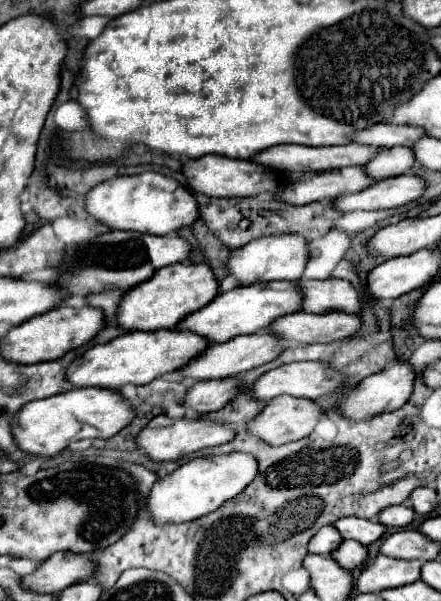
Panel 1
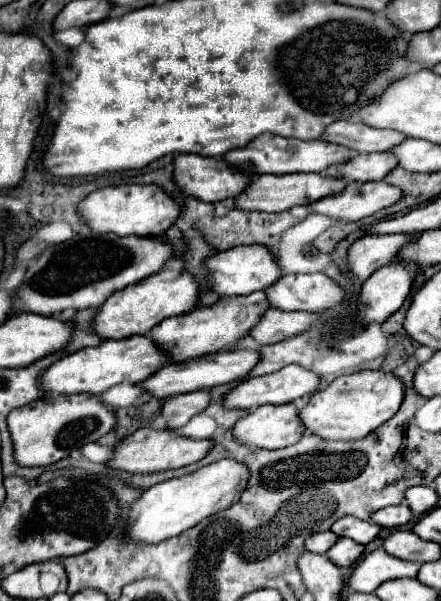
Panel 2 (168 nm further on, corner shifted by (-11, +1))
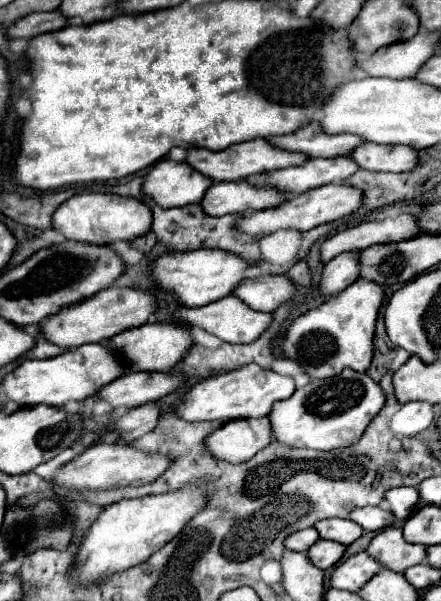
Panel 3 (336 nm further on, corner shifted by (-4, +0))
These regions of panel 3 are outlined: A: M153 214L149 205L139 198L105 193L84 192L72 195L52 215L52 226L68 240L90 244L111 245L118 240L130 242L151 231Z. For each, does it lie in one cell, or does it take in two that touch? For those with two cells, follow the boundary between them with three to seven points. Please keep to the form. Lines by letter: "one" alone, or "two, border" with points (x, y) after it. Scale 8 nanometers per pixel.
A: one

